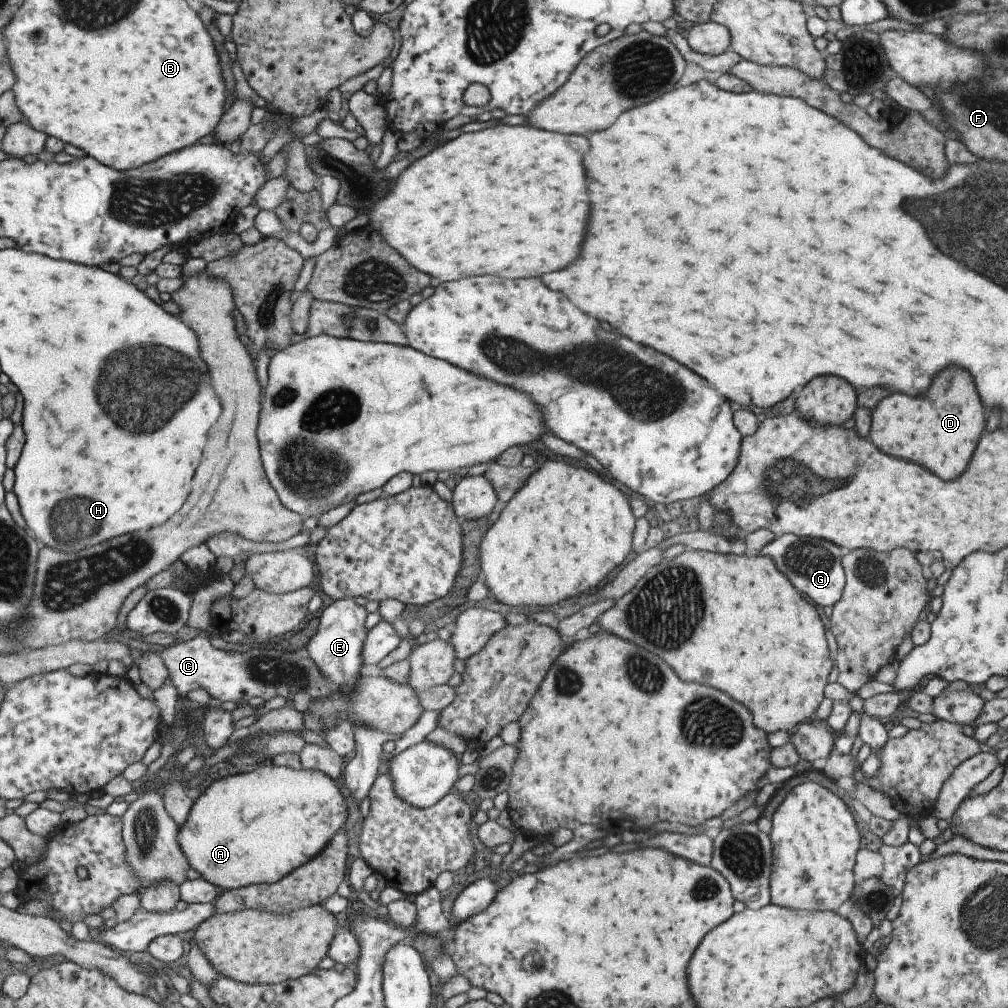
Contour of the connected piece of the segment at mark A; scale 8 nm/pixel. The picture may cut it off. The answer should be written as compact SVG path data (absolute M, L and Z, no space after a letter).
M261 762L261 764L257 764L256 768L250 772L230 775L213 781L204 792L192 802L183 824L180 827L178 826L176 841L182 850L185 860L187 860L189 868L193 868L203 880L210 882L214 887L219 886L221 890L229 890L247 885L277 882L293 869L309 862L314 856L317 856L317 854L325 848L329 839L342 828L345 818L347 818L345 800L343 800L343 796L341 796L341 792L339 792L339 788L335 786L334 781L325 773L311 769L278 767L268 762Z

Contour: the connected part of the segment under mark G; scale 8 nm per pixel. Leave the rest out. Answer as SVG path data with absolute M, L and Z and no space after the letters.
M787 534L775 537L770 543L762 547L757 555L775 560L777 570L791 580L791 584L805 594L813 606L820 609L823 606L833 606L841 596L844 585L844 570L842 556L847 550L815 537L798 537Z

